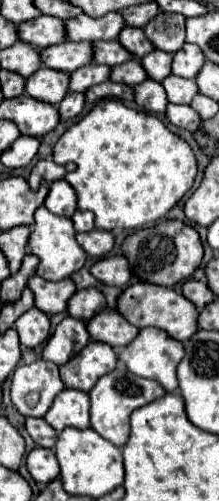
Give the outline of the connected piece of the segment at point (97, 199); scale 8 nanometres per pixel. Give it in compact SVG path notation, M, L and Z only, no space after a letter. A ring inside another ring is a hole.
M117 100L97 102L83 120L73 124L55 144L53 160L57 164L77 164L77 170L67 174L65 180L75 188L79 208L91 210L95 214L95 226L101 230L137 228L157 222L191 190L197 176L195 154L183 138L175 136L159 118L127 108Z

